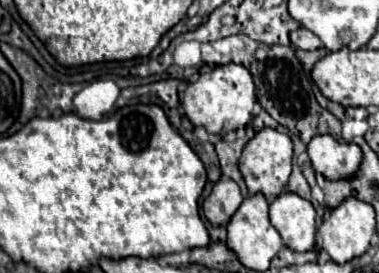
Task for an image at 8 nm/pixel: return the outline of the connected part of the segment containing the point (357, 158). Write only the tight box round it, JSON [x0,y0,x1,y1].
[307,136,363,182]

